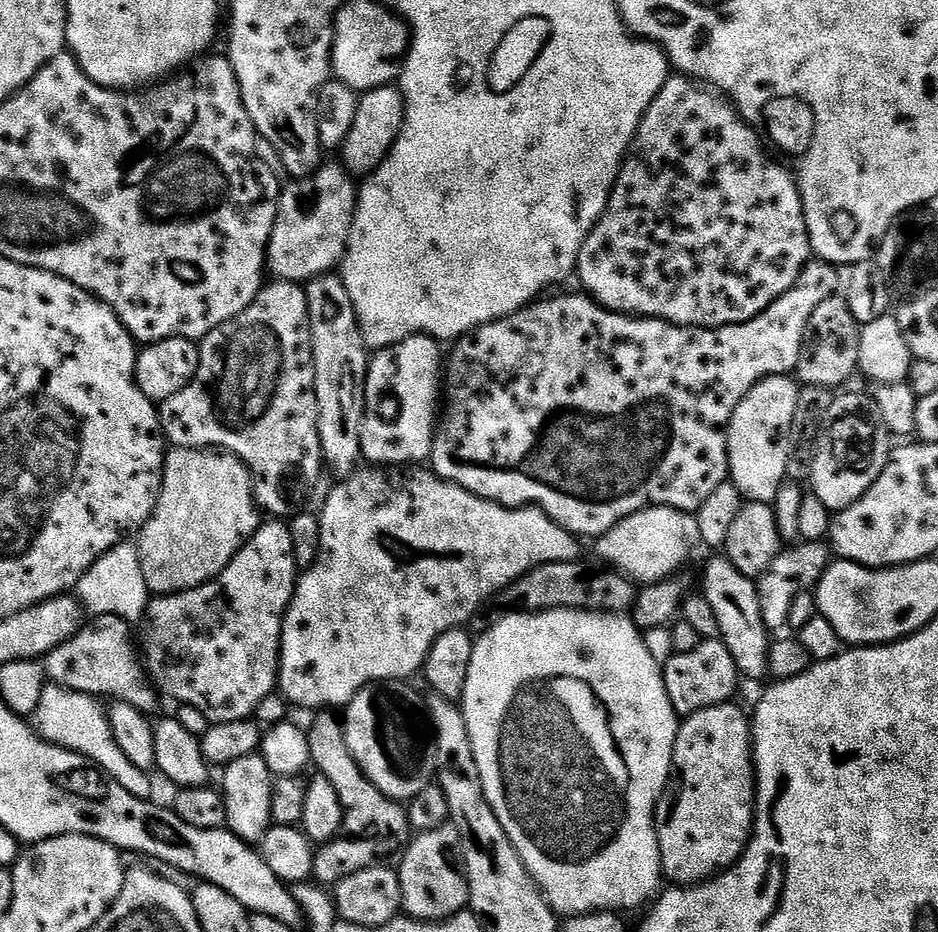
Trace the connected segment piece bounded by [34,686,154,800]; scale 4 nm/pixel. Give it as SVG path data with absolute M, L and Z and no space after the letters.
M55 686L45 687L42 698L38 702L34 713L34 727L41 738L57 744L63 748L69 748L88 759L93 760L102 771L115 778L130 794L134 794L143 800L152 800L152 776L147 772L138 770L126 754L114 742L114 734L110 730L110 722L105 709L100 708L101 701L95 696L87 696L81 692L72 692L69 688Z

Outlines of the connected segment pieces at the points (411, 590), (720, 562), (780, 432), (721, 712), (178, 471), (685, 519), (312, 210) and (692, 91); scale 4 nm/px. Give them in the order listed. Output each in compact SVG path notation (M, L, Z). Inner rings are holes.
M364 466L352 473L351 476L341 479L340 484L328 497L324 500L324 509L318 512L320 518L320 549L316 555L316 561L309 568L303 569L302 575L296 582L296 593L292 595L292 601L288 607L288 612L284 616L284 625L282 626L282 634L280 635L280 674L278 677L278 688L282 693L285 701L289 705L297 704L300 708L316 708L315 710L340 710L351 702L356 695L368 684L378 684L381 682L404 682L407 681L407 676L412 676L423 669L426 658L430 654L430 650L434 646L434 642L438 642L438 638L442 638L442 634L446 634L455 628L464 628L471 621L472 617L503 588L509 588L520 576L525 576L530 570L534 570L543 564L550 562L566 562L567 560L580 560L581 541L572 533L568 532L562 526L558 526L551 518L538 507L529 506L527 508L506 508L503 504L495 504L489 500L483 500L482 497L476 496L473 492L467 492L465 488L459 488L457 484L452 484L449 480L444 480L436 475L428 466Z
M716 554L712 561L704 568L704 590L702 596L713 610L720 626L719 639L724 641L734 658L736 668L741 677L752 680L760 680L767 677L770 672L770 633L767 624L764 623L764 605L760 602L760 589L753 577L742 574L738 566L734 566L728 560L727 555Z
M791 375L767 376L759 380L752 389L738 402L738 410L730 418L726 429L728 434L728 475L730 482L748 502L772 504L778 490L788 480L788 459L792 453L792 427L794 410L798 410L798 398L801 385Z
M736 702L727 704L715 704L709 708L703 708L692 713L681 723L676 735L676 745L672 755L672 775L670 783L663 796L660 797L660 804L656 808L656 833L658 834L658 850L660 851L660 867L663 875L672 879L671 883L676 886L691 886L703 884L705 880L721 873L726 868L732 867L740 859L745 848L748 846L752 835L754 823L754 809L756 807L756 769L752 762L752 721L749 713L743 712L736 705Z
M169 447L156 509L138 532L149 593L166 596L216 579L261 523L254 477L239 458L223 450Z
M647 508L644 512L635 512L634 515L627 516L627 518L623 519L618 525L612 527L606 535L600 536L595 541L595 544L597 554L604 559L601 561L622 571L633 583L647 586L649 584L660 583L664 579L669 579L672 575L677 573L675 571L687 560L691 552L694 551L695 548L698 548L698 545L700 544L700 524L696 521L695 515L691 512L679 512L677 508Z
M321 163L320 169L312 176L296 178L292 185L285 187L280 194L280 212L276 216L276 225L268 243L268 258L266 268L273 272L276 280L291 280L293 282L307 282L316 276L327 276L332 268L344 259L344 252L348 249L350 230L356 214L358 201L358 184L351 172L343 163Z
M669 75L658 98L650 102L650 110L646 110L640 128L632 139L632 147L628 150L624 167L616 179L602 218L594 230L590 230L586 242L582 242L575 270L575 275L580 276L580 284L584 287L581 289L611 312L620 312L623 316L643 316L645 320L665 320L680 328L725 328L731 324L745 324L762 314L762 310L769 308L775 300L782 298L782 294L786 294L786 290L798 282L800 271L813 259L814 253L796 177L764 153L765 141L762 136L760 141L760 136L757 129L740 119L740 111L727 96L690 76Z

